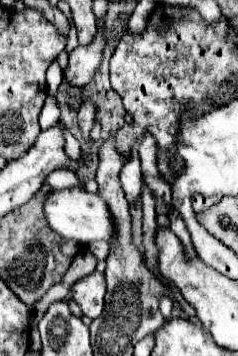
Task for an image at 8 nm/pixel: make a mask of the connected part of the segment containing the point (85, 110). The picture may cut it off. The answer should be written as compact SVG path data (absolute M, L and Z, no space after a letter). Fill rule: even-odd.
M84 99L82 105L80 105L80 111L78 111L78 123L80 123L84 137L90 135L94 119L96 119L96 103L90 101L90 99Z

